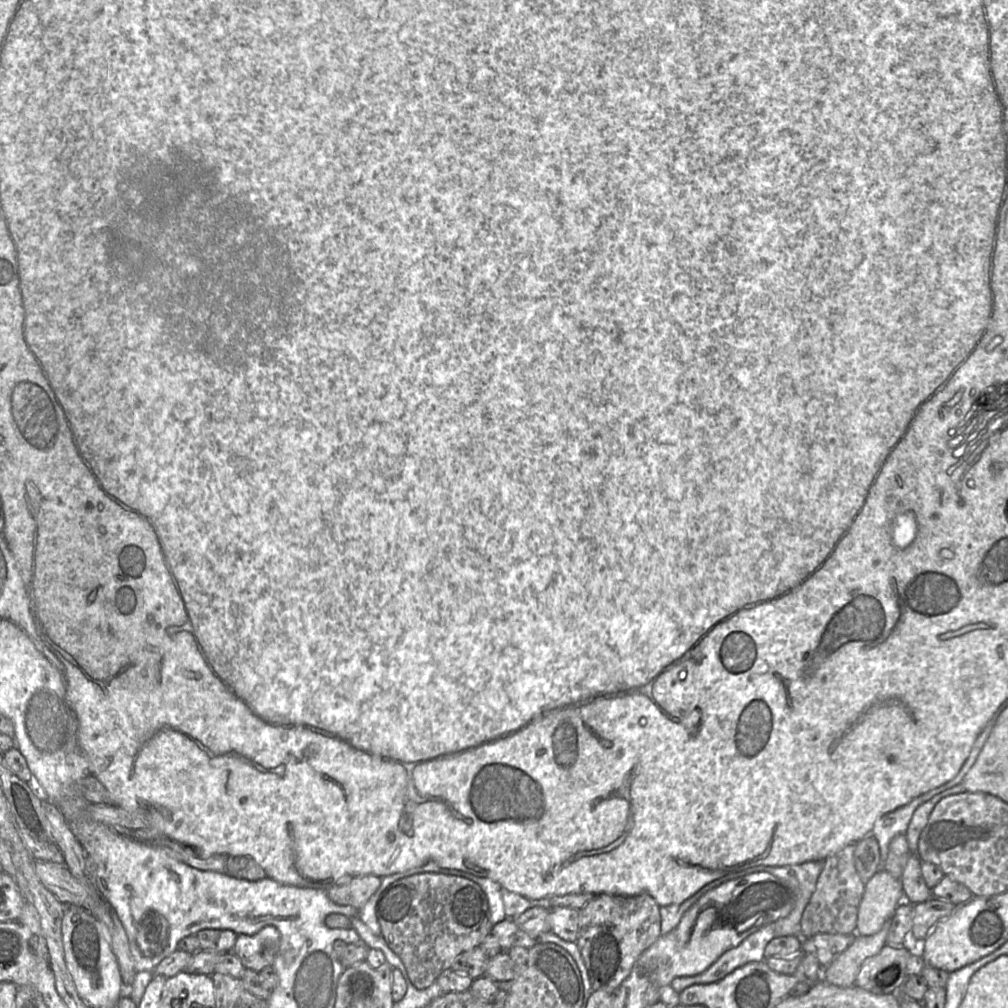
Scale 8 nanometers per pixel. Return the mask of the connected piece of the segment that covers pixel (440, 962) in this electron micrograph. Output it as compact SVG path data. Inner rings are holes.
M438 873L414 874L392 883L377 904L377 919L387 946L400 958L411 983L418 989L430 987L458 955L479 947L493 927L486 894L478 884Z

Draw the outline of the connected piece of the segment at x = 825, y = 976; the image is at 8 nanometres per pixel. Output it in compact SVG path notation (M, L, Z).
M889 923L873 935L856 934L855 940L822 970L821 980L839 987L853 986L862 964L886 946Z

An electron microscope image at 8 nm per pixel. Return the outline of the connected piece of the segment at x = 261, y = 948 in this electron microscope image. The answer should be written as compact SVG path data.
M266 926L254 935L239 934L233 952L245 969L260 972L272 966L280 948L280 941L279 931L273 926Z

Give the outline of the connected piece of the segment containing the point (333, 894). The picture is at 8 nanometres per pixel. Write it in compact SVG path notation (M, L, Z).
M365 875L344 879L329 887L329 899L338 905L352 906L358 911L365 905L381 884L381 878Z

